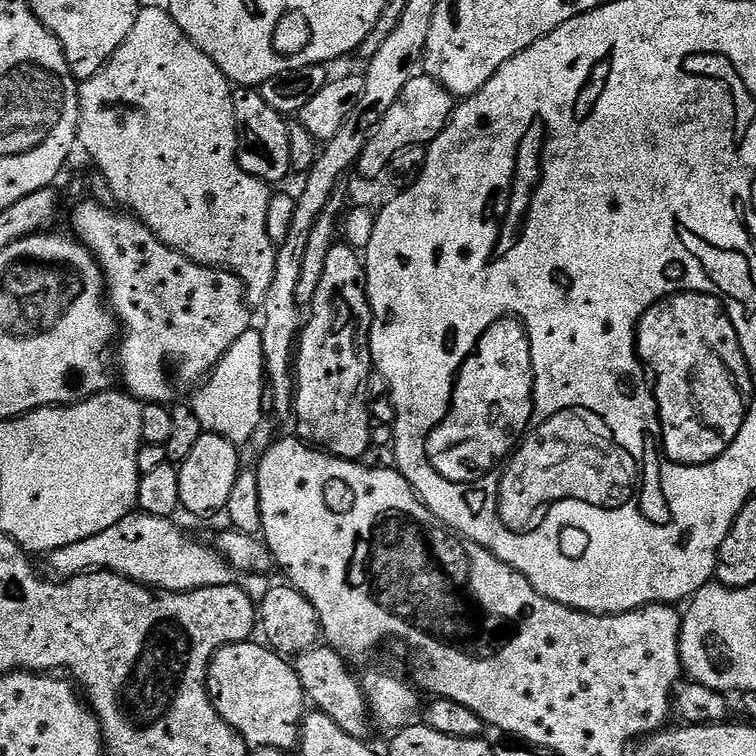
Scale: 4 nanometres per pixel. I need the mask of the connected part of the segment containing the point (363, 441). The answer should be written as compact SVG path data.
M337 242L326 258L326 270L322 270L322 282L314 294L306 323L298 339L298 351L294 356L295 409L294 425L299 439L325 451L329 456L339 456L341 460L359 461L362 454L372 447L372 424L368 421L368 400L364 397L364 383L368 371L373 371L372 347L372 307L368 304L368 281L366 268L358 257L357 249L345 242Z

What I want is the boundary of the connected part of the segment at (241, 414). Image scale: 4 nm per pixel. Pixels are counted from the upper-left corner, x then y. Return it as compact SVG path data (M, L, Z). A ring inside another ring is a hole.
M250 330L226 350L216 369L199 385L196 412L200 416L208 415L207 431L225 436L231 444L244 446L259 430L260 420L265 419L262 408L265 387L263 334L260 330Z

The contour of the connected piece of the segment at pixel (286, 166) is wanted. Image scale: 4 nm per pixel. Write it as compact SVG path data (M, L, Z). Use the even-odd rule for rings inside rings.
M237 87L232 94L234 102L234 118L236 119L236 161L246 174L264 181L269 186L276 186L292 172L290 158L289 121L274 106L266 103L266 98L256 88Z

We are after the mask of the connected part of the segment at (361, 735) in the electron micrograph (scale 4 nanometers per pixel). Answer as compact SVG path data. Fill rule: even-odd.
M317 646L310 652L301 652L295 657L294 667L298 678L304 687L305 697L314 703L315 711L324 712L346 734L354 738L364 740L367 737L368 724L370 728L370 713L368 711L368 697L364 695L364 690L359 679L356 680L348 673L345 657L331 646ZM324 647L324 648L323 648Z

